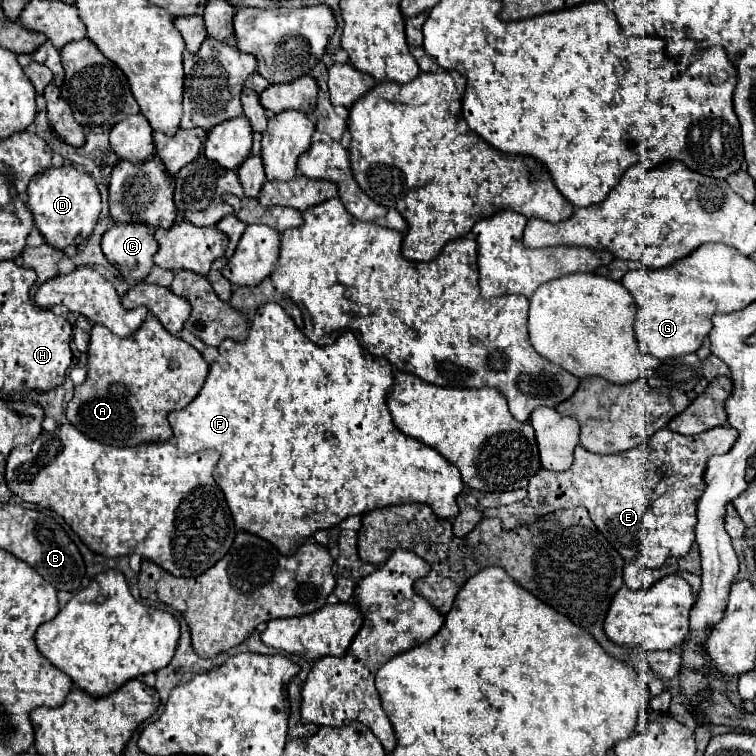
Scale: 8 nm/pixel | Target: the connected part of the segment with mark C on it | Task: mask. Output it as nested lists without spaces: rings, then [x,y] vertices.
[[[115,224],[103,234],[101,242],[105,258],[121,270],[131,286],[149,276],[157,248],[157,240],[145,224]]]

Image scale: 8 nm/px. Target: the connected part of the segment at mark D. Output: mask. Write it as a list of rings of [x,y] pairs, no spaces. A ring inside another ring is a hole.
[[[75,166],[47,168],[29,182],[27,208],[33,214],[35,226],[45,236],[47,244],[51,244],[57,250],[63,250],[67,246],[79,246],[91,236],[99,220],[101,196],[95,180],[79,172]]]

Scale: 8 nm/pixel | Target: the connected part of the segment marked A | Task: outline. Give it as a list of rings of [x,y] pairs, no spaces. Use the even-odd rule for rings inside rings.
[[[149,314],[143,326],[129,338],[119,338],[111,330],[105,330],[105,326],[93,326],[87,358],[87,378],[81,386],[75,386],[73,398],[65,408],[65,416],[85,436],[111,446],[167,442],[173,436],[167,414],[185,408],[199,394],[209,372],[209,364],[203,356],[179,336],[169,334],[153,314]]]

